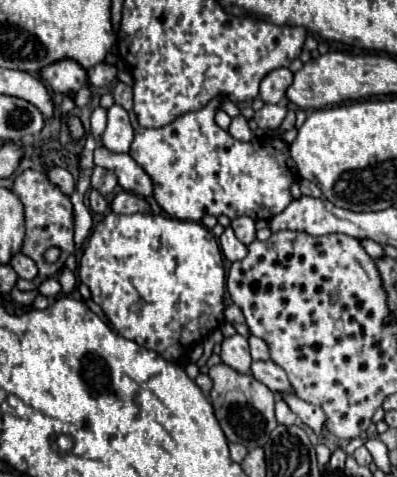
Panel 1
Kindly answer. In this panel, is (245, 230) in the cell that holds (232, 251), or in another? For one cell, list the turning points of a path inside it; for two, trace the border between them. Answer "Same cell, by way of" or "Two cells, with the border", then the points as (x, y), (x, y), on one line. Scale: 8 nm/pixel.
Two cells, with the border (230, 226), (232, 227), (232, 230), (234, 230), (234, 232), (236, 233), (238, 240), (240, 240), (242, 244), (245, 244), (248, 247)

